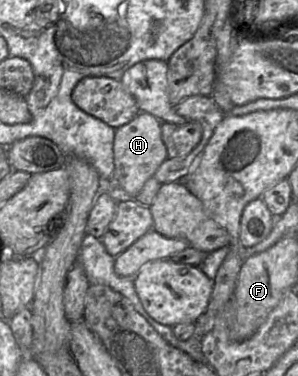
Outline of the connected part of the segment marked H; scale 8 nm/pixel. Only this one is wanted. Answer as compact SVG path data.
M139 112L131 121L116 128L113 179L126 197L135 198L145 182L152 178L158 167L168 158L167 148L162 139L162 122L154 115Z

